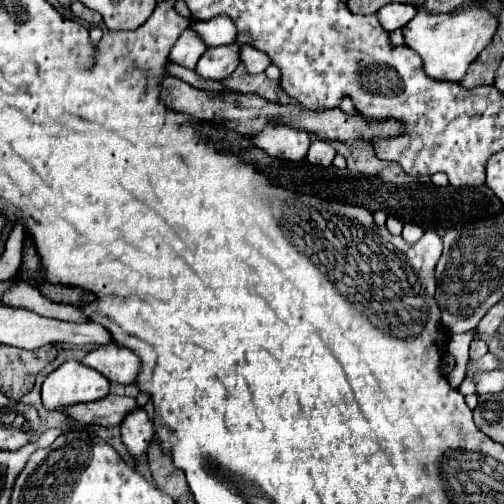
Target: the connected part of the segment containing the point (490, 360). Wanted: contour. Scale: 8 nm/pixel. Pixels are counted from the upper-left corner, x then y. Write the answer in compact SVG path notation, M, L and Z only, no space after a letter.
M487 353L481 359L469 359L467 361L467 371L471 371L471 369L477 369L477 371L493 371L495 367L499 367L499 361L491 353Z

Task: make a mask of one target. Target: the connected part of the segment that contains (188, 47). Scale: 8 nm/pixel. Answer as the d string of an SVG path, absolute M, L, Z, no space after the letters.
M185 29L177 39L175 47L171 49L171 63L195 69L199 57L205 51L207 51L207 45L203 43L203 39L193 29Z

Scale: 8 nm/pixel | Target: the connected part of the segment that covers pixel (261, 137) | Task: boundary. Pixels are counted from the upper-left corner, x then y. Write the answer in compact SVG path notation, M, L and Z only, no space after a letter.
M265 125L249 139L257 149L263 149L267 155L287 161L301 161L307 155L311 143L309 133L293 125Z

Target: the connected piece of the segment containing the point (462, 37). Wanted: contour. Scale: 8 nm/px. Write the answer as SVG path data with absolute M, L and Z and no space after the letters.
M469 7L449 15L417 13L403 27L403 37L405 37L405 45L421 55L423 69L429 77L445 79L445 81L461 81L465 77L469 63L489 45L495 29L497 29L497 21L495 17L489 15L489 11L481 7Z

